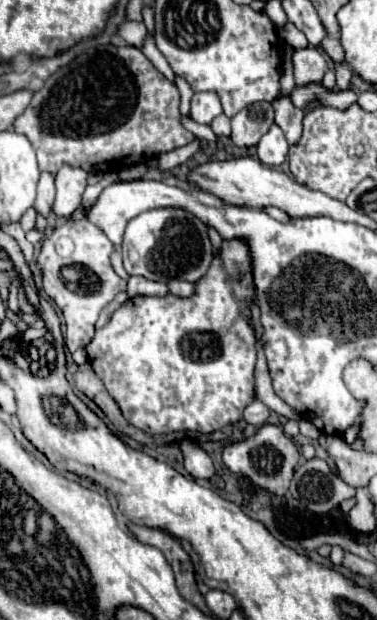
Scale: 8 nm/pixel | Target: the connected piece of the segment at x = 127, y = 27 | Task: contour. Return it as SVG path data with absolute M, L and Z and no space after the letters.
M129 21L129 23L121 23L117 25L117 31L111 38L113 45L123 45L123 41L127 45L133 45L133 47L141 47L143 45L143 37L147 35L147 29L145 25L139 21Z

